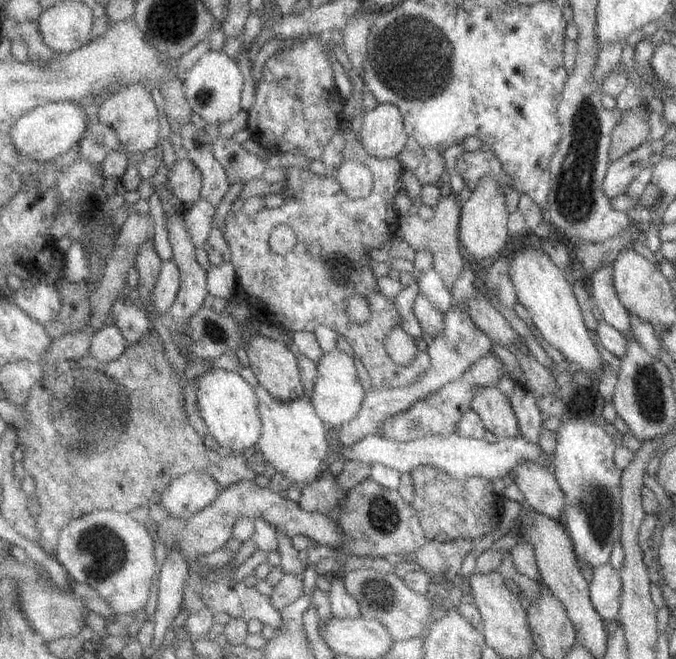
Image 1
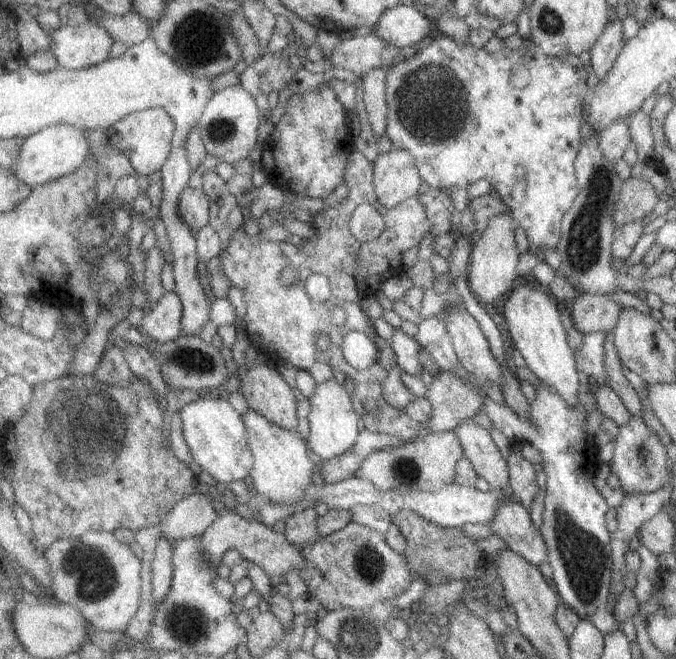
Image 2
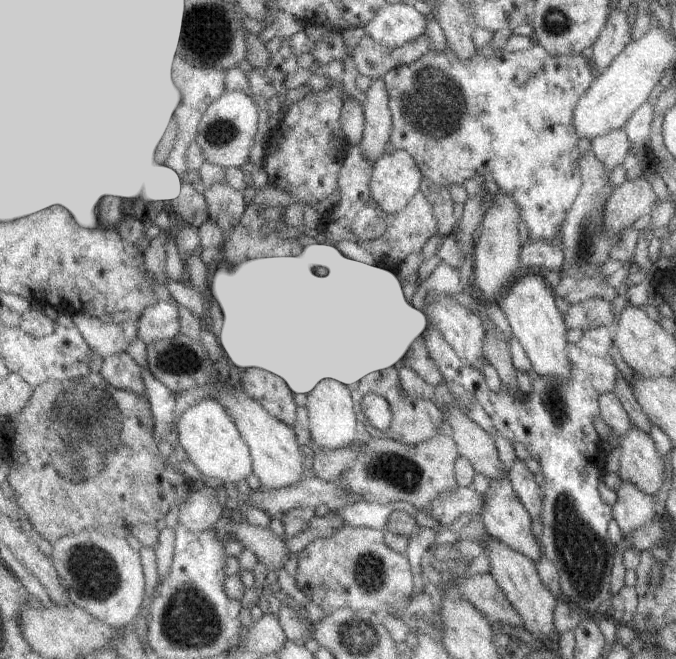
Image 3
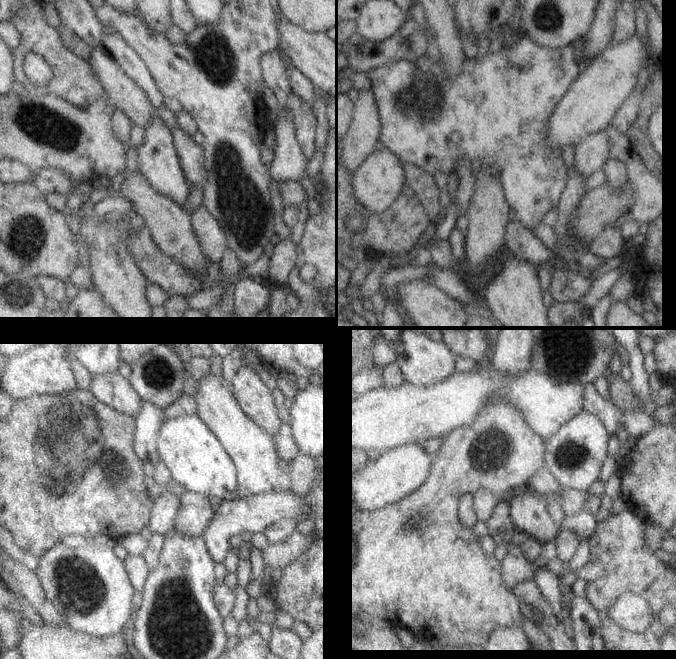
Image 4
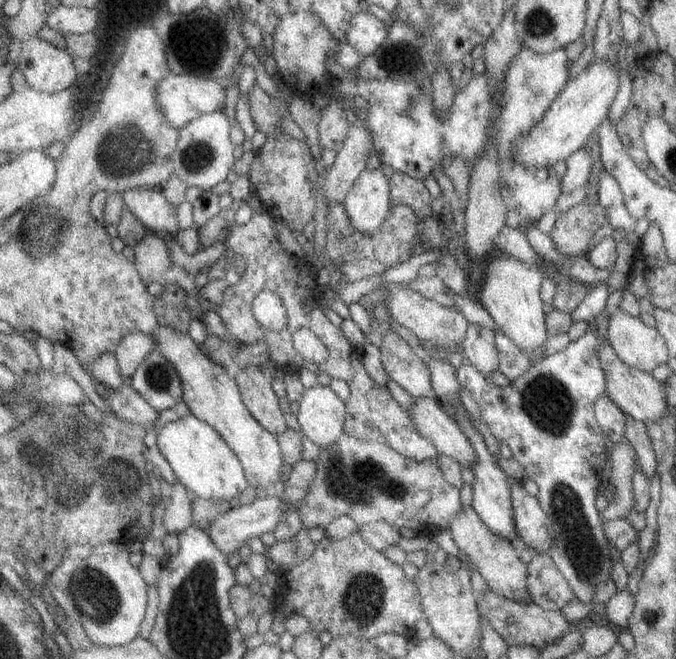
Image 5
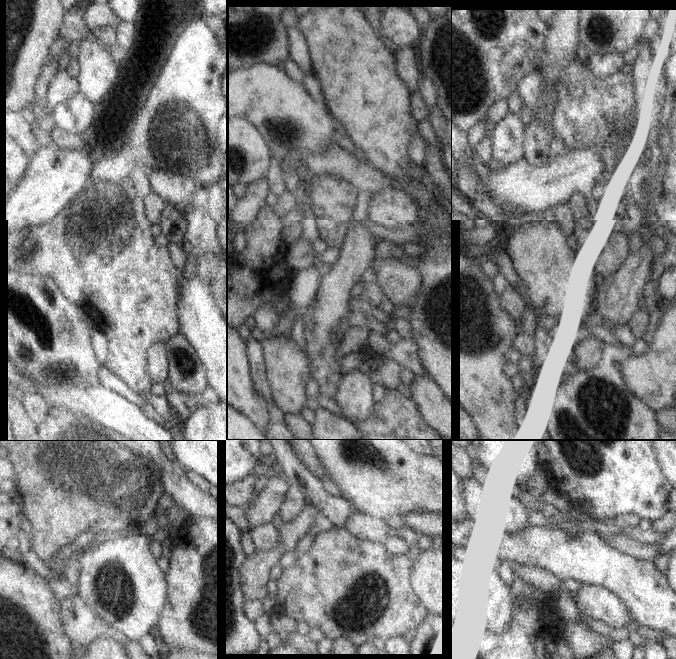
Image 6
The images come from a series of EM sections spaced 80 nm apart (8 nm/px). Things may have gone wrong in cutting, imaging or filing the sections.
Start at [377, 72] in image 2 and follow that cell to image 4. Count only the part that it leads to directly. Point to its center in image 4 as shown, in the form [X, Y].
[360, 143]

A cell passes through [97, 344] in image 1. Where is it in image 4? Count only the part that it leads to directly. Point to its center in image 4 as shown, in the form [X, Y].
[112, 389]

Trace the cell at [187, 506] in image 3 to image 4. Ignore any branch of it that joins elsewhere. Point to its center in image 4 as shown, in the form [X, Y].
[196, 512]

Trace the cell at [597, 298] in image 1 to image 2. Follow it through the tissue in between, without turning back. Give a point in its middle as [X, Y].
[618, 380]

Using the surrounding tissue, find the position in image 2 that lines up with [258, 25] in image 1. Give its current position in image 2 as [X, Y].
[278, 60]

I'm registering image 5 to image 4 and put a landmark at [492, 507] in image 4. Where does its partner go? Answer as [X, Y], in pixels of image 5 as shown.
[121, 210]

